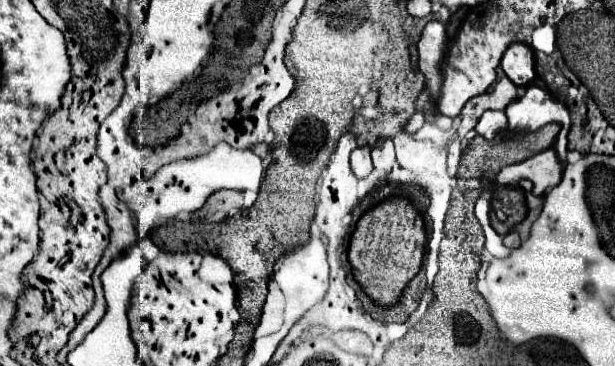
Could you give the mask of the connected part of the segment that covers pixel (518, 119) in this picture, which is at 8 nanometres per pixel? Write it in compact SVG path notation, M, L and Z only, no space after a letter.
M529 87L523 97L513 101L505 109L511 131L537 131L547 123L559 123L561 133L569 131L569 109L565 109L563 99L553 99L547 91L539 87Z

